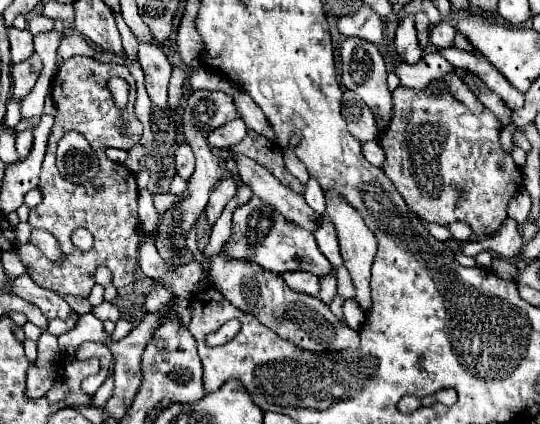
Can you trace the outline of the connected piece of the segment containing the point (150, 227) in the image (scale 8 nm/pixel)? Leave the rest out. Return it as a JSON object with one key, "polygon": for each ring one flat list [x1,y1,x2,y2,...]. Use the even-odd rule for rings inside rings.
{"polygon":[[139,189,138,194,138,217,140,226,145,228,147,234,153,234,159,225,160,216,154,207,150,192,147,189]]}

